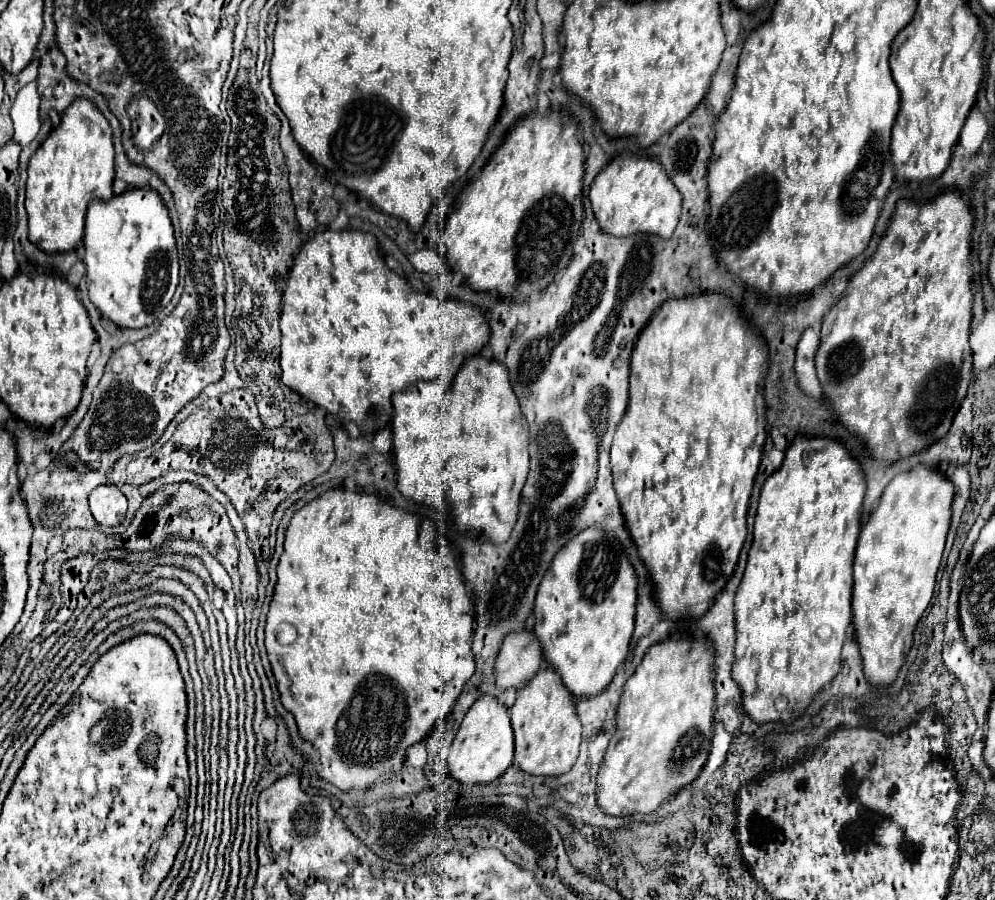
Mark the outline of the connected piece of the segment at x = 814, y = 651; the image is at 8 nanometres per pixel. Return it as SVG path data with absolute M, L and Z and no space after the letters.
M800 435L796 441L786 449L786 457L782 461L782 467L774 471L760 491L760 503L758 513L754 521L754 541L748 553L748 565L742 577L742 583L736 593L736 663L734 663L734 681L740 683L744 691L744 709L756 723L768 723L768 721L782 721L792 723L812 701L812 697L836 677L840 671L840 651L846 639L846 629L852 621L852 588L853 588L853 561L856 539L860 533L860 517L862 517L862 501L866 493L866 475L862 465L846 451L846 447L828 437L806 437Z

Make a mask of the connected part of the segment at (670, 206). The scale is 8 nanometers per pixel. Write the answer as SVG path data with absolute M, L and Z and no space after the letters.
M620 153L606 165L606 169L598 173L590 187L590 201L594 217L602 231L616 237L654 233L664 239L670 239L678 225L682 209L682 195L678 193L670 177L666 177L662 165L658 165L658 161L654 159L630 153Z

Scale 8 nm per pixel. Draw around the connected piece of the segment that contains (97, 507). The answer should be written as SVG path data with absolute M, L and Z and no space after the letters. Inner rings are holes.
M110 483L108 485L98 485L90 493L88 503L90 503L90 511L92 511L94 519L100 525L114 527L114 525L120 525L124 521L128 501L116 485L110 485Z

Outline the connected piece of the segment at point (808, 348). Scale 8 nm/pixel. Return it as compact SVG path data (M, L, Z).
M806 329L802 333L802 339L796 349L796 369L794 369L800 389L814 399L822 397L822 387L818 383L814 369L814 355L818 351L818 343L820 343L820 335L814 329Z

